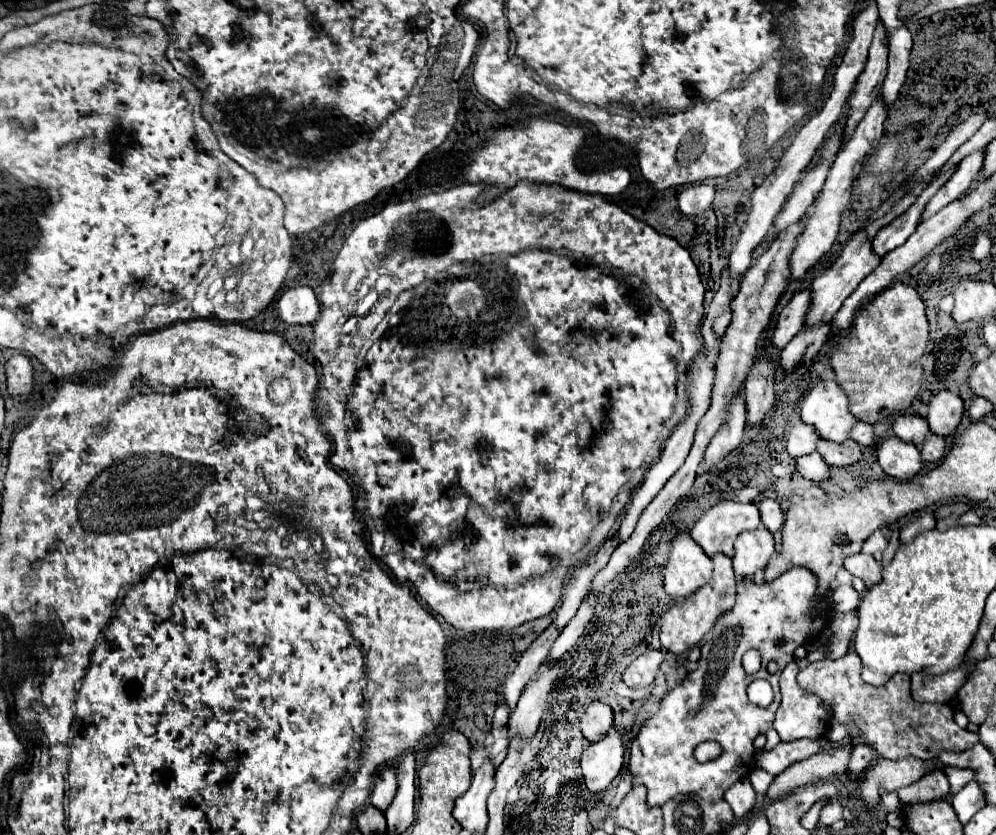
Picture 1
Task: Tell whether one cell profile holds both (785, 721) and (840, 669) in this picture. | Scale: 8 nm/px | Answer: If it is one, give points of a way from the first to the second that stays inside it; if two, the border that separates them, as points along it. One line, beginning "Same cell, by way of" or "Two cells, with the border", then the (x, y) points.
Two cells, with the border (801, 669), (797, 674), (799, 684), (802, 686), (802, 689), (815, 693), (822, 699), (830, 719)

